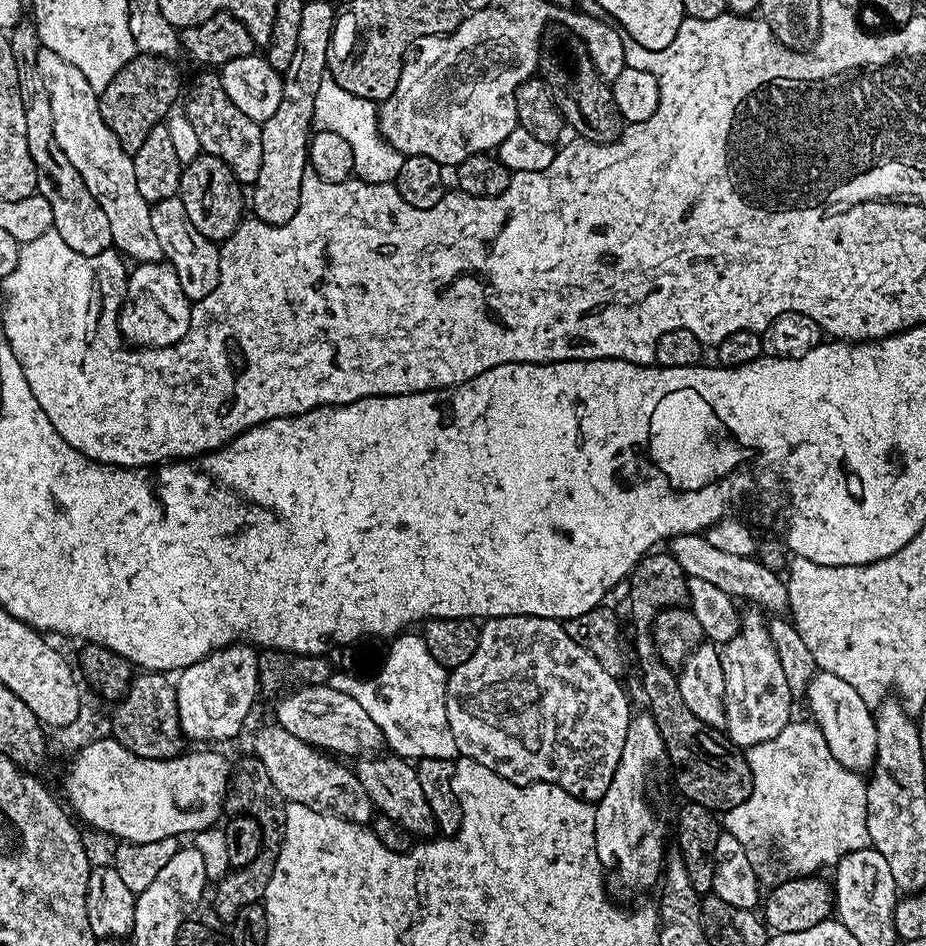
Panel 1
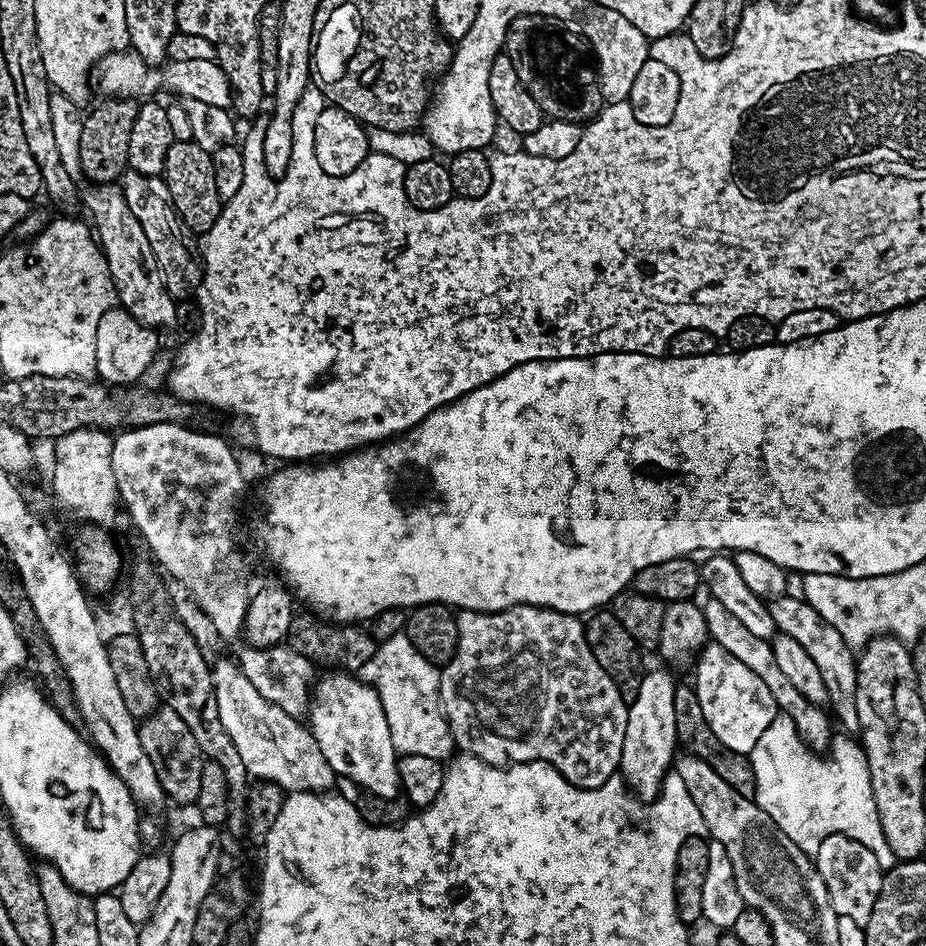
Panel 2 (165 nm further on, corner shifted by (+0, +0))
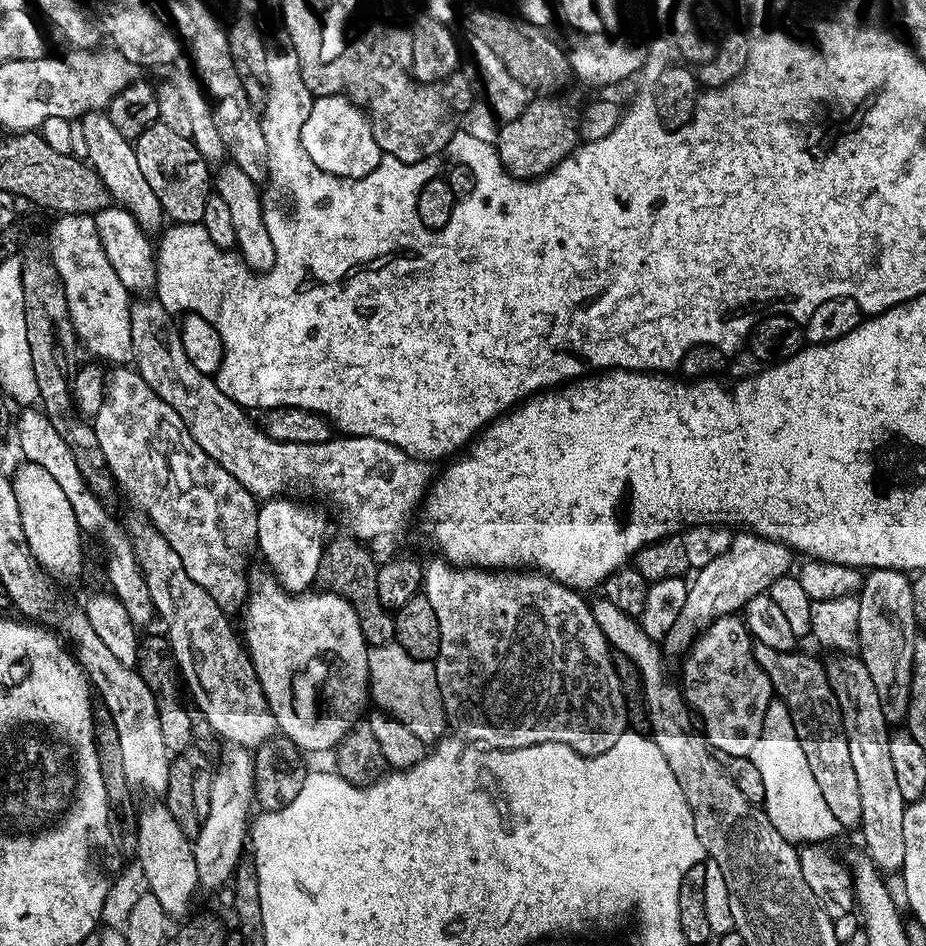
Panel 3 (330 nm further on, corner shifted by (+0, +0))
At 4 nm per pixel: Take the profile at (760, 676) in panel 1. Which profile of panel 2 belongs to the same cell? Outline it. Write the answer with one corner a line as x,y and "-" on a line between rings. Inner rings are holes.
704,650
695,657
696,680
694,687
698,694
698,702
702,706
702,714
706,714
706,722
710,722
710,730
714,730
714,738
722,742
722,746
730,746
730,750
750,754
766,731
766,726
774,722
778,709
774,702
774,694
770,694
770,686
750,670
734,654
719,650

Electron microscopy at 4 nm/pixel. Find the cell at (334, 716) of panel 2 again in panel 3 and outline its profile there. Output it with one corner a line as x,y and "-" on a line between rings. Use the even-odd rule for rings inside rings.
265,574
261,580
251,581
242,609
243,616
242,640
248,658
252,661
256,680
262,686
268,709
276,719
279,735
294,741
301,753
331,753
337,744
343,743
351,729
365,715
364,703
370,700
370,646
364,641
362,626
358,626
355,608
346,598
327,590
288,592
275,578

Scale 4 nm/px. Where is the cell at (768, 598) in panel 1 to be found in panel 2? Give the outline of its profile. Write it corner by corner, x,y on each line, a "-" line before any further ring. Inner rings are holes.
792,595
778,596
768,604
770,614
776,623
777,633
794,638
794,642
798,642
798,646
802,646
802,650
806,650
806,654
810,654
810,659
818,666
818,674
822,674
822,682
826,682
828,704
834,716
834,711
836,711
835,719
838,724
838,719
840,719
843,731
850,734
857,733
860,729
856,709
857,657
854,655
853,649
849,648
848,643
842,638
842,634
838,634
838,630
834,630
834,626
830,626
830,622
826,622
826,618
822,618
822,614
818,614
818,610
811,608
807,600
799,595
796,595
797,597

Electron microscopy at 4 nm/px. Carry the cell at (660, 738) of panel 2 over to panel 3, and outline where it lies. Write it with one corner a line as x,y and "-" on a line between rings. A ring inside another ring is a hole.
747,530
741,536
733,535
729,546
718,558
714,558
705,568
691,577
686,606
682,606
682,614
678,614
678,622
666,637
666,644
672,648
687,649
697,634
708,627
717,616
731,616
739,613
750,598
767,593
768,587
778,578
789,575
794,559
792,549
776,540
768,540
764,536

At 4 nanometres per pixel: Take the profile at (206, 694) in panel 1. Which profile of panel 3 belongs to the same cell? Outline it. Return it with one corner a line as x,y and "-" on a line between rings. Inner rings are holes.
268,498
256,509
258,534
256,548
264,555
269,564
271,575
288,592
306,592
316,584
318,562
326,543
324,536
324,516
308,504
299,504
296,500

